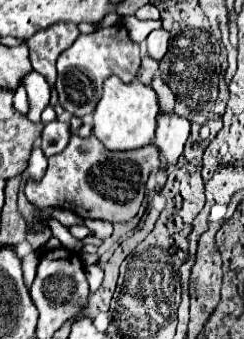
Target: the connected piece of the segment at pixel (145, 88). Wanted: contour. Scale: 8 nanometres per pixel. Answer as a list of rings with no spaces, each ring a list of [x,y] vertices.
[[[109,77],[103,85],[103,97],[93,111],[93,135],[109,151],[129,151],[145,147],[153,141],[157,127],[157,95],[153,87],[143,83],[121,83],[117,77]]]

